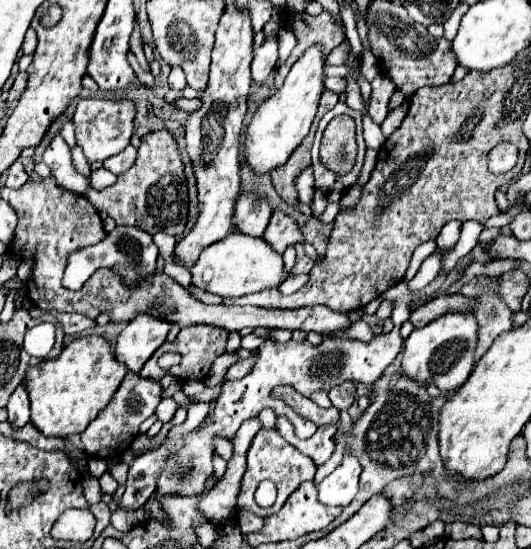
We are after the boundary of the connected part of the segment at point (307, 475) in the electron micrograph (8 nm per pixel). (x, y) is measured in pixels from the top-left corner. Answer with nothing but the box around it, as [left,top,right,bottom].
[237,429,317,517]

